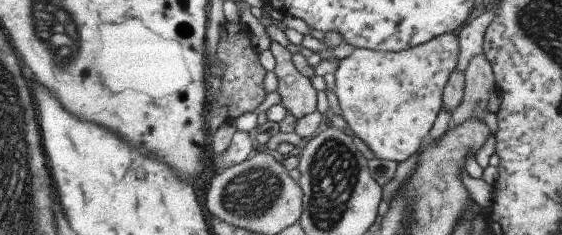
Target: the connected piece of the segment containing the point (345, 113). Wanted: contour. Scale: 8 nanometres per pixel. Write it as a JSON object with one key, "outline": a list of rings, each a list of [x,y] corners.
{"outline":[[[442,34],[426,44],[400,52],[380,52],[354,48],[352,54],[340,60],[334,70],[334,93],[340,116],[354,137],[366,144],[376,160],[404,162],[422,148],[422,140],[430,132],[442,106],[442,92],[450,72],[457,66],[459,44],[457,36]]]}

